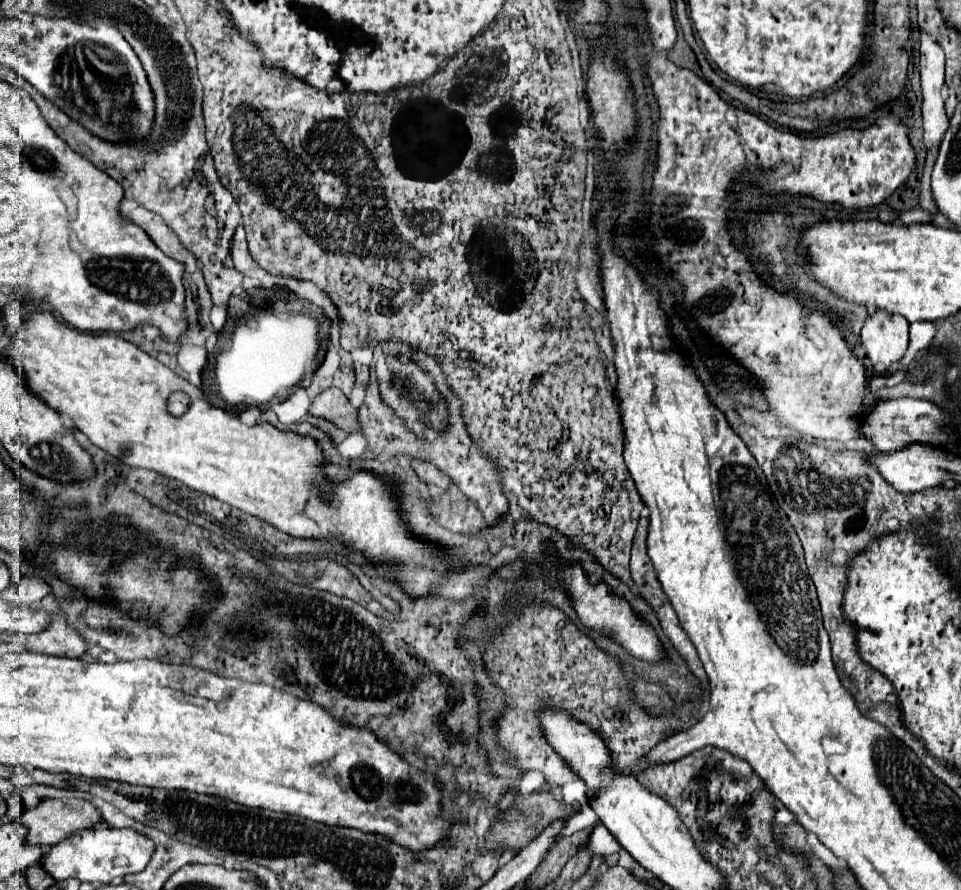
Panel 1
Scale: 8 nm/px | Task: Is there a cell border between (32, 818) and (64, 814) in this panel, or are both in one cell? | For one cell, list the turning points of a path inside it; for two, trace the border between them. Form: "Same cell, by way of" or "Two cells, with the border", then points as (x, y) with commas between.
Same cell, by way of (48, 823)

